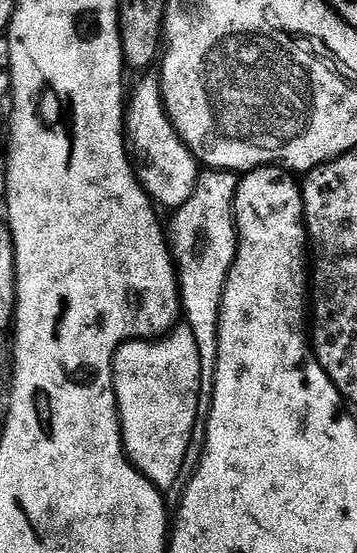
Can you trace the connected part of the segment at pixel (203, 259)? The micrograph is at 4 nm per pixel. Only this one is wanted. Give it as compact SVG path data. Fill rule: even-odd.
M203 170L197 178L192 197L184 205L174 209L171 225L165 228L167 243L179 282L181 316L197 338L197 350L201 354L201 394L197 398L197 422L193 422L193 434L189 438L189 450L185 450L185 462L181 462L181 474L177 482L166 489L168 509L178 510L187 493L189 482L197 474L207 441L207 423L213 402L217 354L219 353L219 315L223 310L223 295L235 255L239 252L239 230L235 227L235 191L241 176L226 170Z

